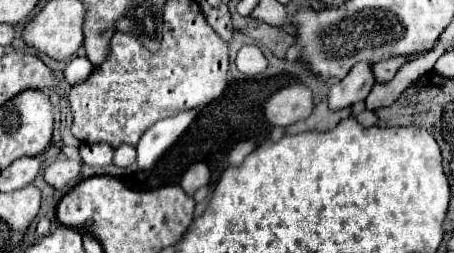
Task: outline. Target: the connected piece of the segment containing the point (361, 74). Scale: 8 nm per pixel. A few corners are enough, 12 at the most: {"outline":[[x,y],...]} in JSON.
{"outline":[[358,63],[328,93],[330,109],[364,101],[374,85],[370,63]]}

